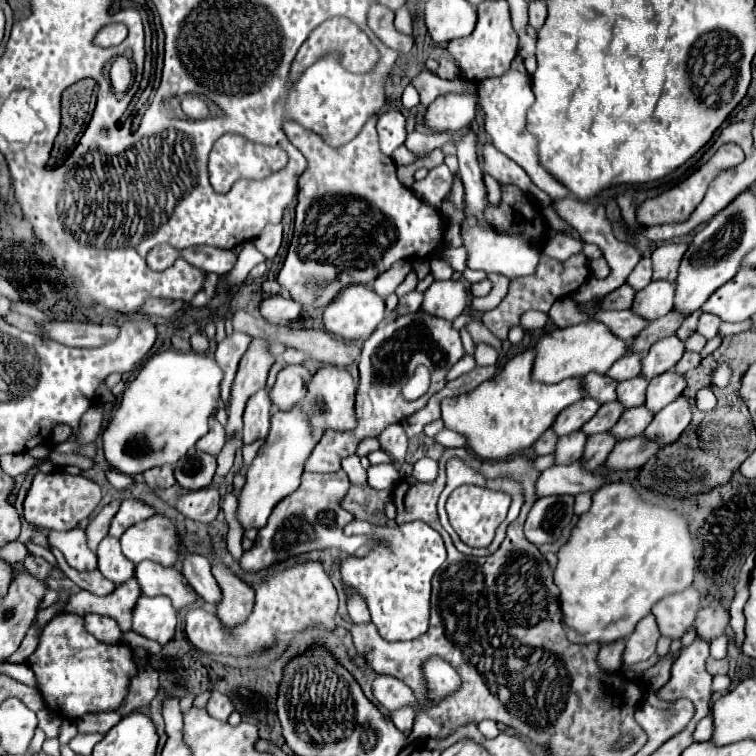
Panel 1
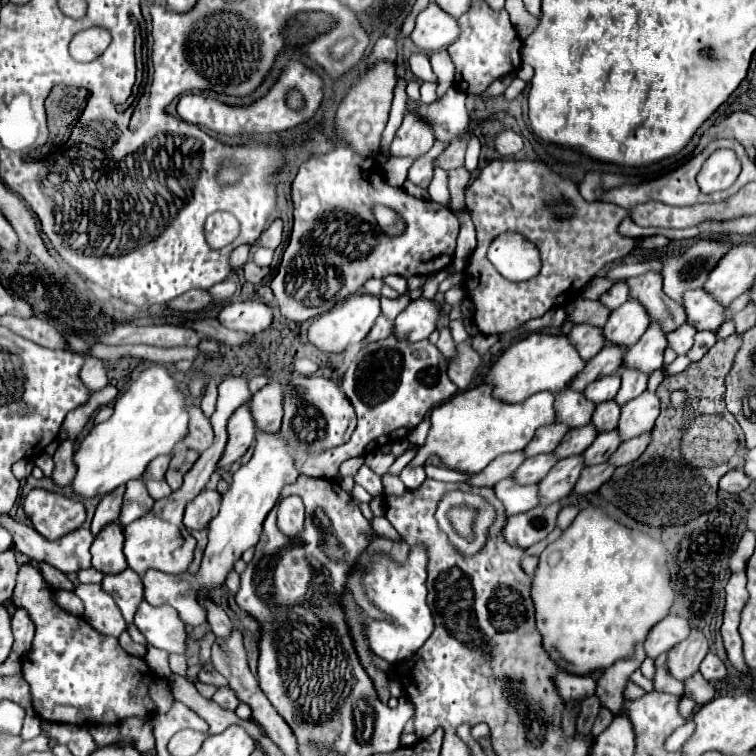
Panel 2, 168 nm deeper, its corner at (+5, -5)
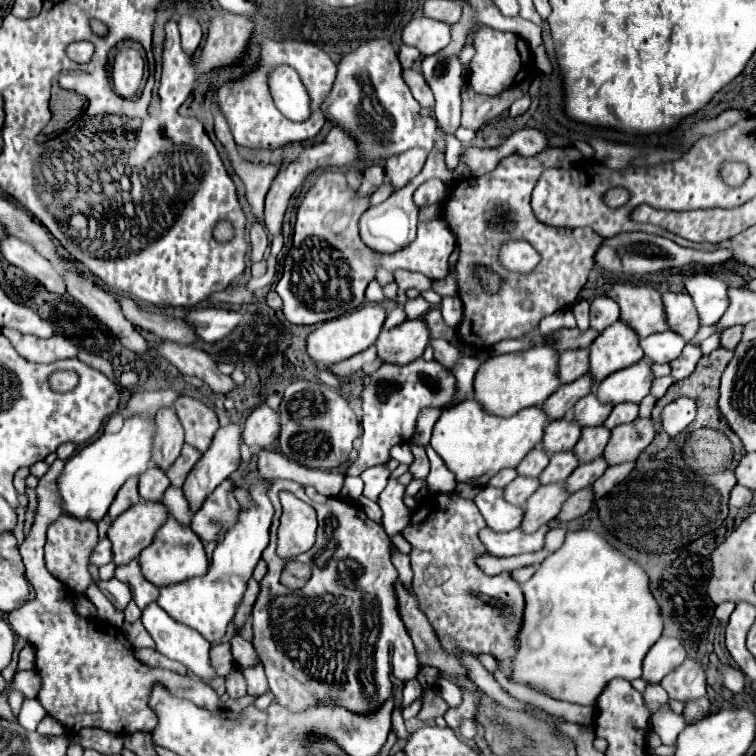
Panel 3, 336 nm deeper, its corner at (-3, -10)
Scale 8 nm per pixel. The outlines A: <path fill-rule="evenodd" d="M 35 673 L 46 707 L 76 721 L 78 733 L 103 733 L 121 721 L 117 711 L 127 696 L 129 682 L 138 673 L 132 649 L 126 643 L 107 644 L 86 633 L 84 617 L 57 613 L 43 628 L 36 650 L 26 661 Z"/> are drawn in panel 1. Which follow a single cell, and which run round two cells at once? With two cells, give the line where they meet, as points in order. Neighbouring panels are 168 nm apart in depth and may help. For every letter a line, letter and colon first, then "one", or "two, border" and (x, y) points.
A: two, border (116, 711), (85, 713), (75, 720)

